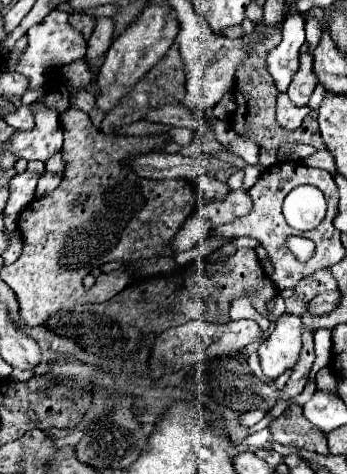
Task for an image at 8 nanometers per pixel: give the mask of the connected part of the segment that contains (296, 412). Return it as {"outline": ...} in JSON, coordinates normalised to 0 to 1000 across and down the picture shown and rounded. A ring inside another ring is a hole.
{"outline":[[[833,842],[833,859],[793,880],[775,892],[781,918],[793,922],[787,930],[810,939],[844,939],[844,943],[873,943],[885,951],[914,951],[942,960],[942,930],[919,905],[908,905],[867,871],[867,854]]]}

